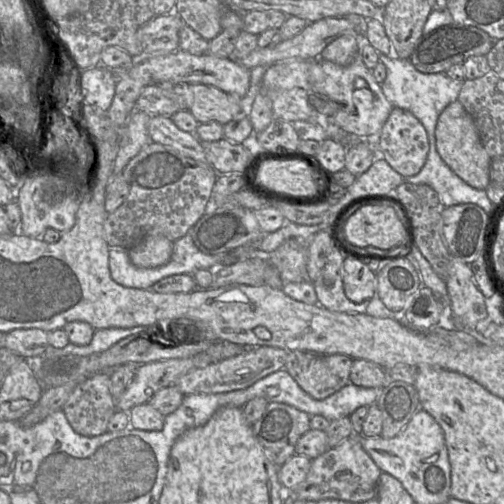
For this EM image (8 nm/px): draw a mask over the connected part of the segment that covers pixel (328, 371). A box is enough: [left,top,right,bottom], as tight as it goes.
[285,352,354,400]

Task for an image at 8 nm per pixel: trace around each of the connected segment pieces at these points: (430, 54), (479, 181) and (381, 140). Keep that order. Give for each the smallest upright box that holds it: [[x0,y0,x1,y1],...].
[[409,23,497,73],[436,100,490,190],[376,107,429,177]]

